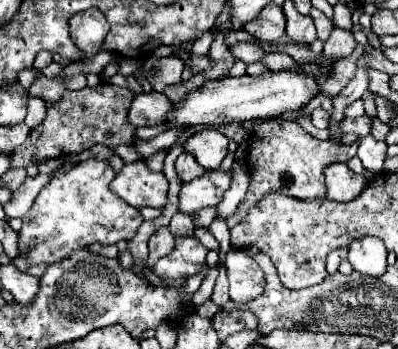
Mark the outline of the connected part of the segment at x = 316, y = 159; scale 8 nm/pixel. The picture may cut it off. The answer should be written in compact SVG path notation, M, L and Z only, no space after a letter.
M264 120L254 124L254 132L248 144L248 168L250 168L250 186L244 196L244 200L238 204L238 216L230 216L226 220L228 228L232 228L236 222L240 222L252 206L256 206L264 196L278 192L286 194L298 200L324 200L324 168L334 162L350 160L356 154L356 142L352 146L342 146L334 142L322 142L314 136L310 136L304 128L300 128L298 120Z

